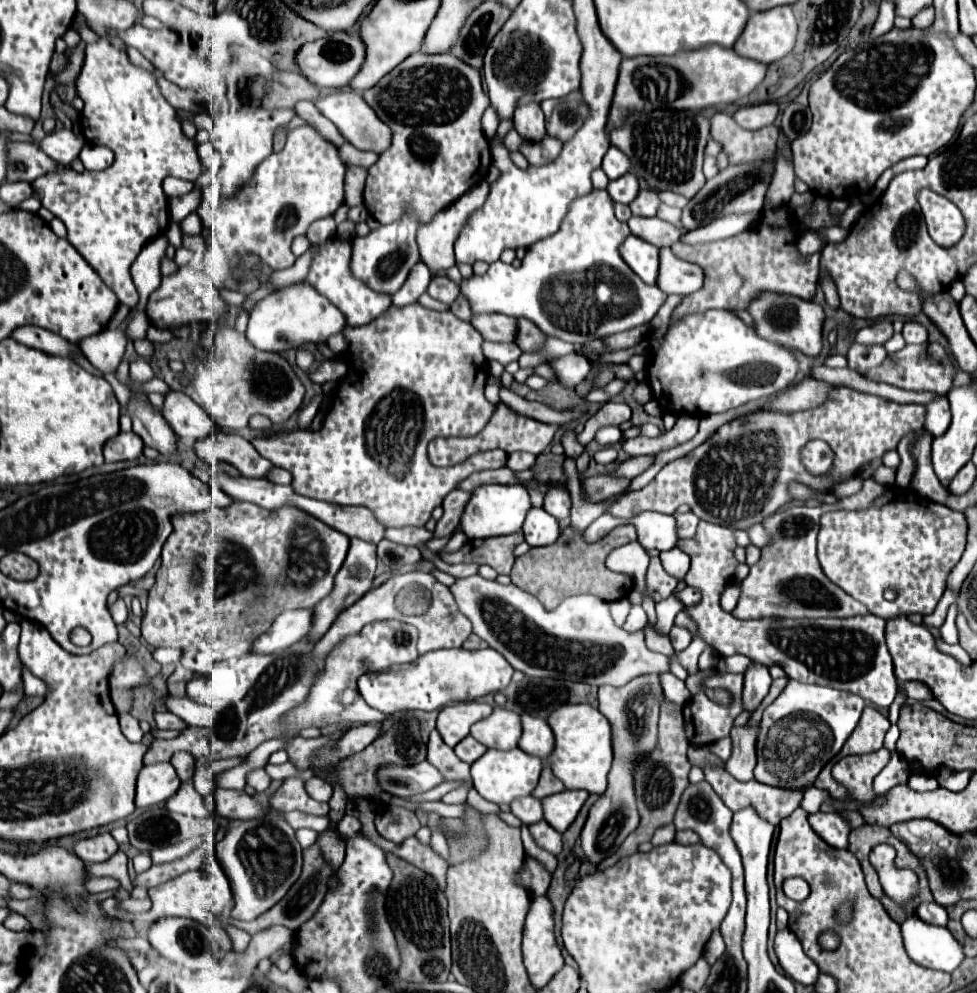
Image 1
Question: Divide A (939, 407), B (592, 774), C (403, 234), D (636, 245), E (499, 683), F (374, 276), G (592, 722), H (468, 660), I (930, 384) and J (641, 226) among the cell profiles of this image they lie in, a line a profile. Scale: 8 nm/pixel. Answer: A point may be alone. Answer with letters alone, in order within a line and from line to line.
A
B G
C F
D
E H
I
J

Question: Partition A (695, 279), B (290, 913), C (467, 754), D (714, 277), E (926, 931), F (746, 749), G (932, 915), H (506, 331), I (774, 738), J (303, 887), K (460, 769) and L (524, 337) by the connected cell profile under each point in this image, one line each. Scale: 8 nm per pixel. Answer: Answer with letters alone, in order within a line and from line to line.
A
B J
C
D
E
F
G
H
I
K
L

